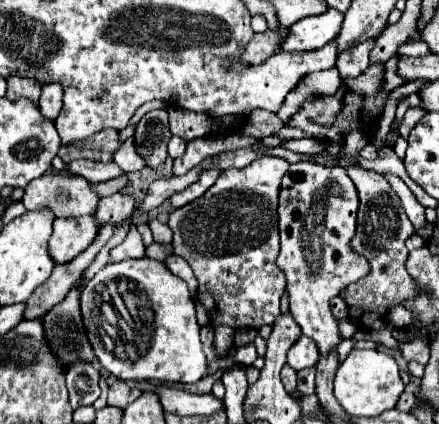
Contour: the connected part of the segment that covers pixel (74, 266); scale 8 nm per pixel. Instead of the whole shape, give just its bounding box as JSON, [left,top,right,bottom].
[25,226,119,320]

